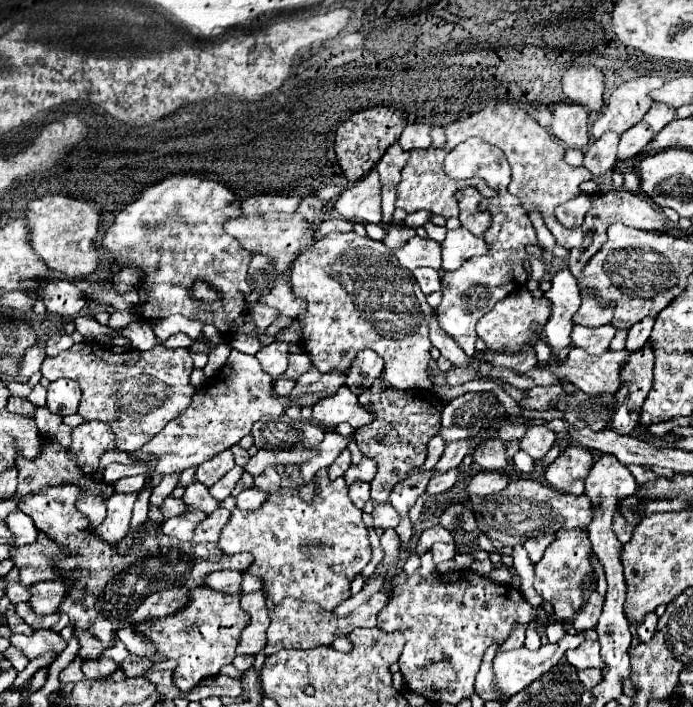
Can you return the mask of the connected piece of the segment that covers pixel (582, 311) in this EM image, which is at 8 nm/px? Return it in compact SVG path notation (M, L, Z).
M581 295L581 297L583 297L583 303L581 303L581 307L579 307L579 310L572 318L574 325L601 327L601 325L605 325L605 323L611 321L611 313L613 313L611 305L607 305L605 309L601 309L599 301L589 299L593 295Z

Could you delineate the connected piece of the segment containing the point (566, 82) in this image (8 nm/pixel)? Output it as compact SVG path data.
M569 67L563 73L563 93L589 111L599 111L603 107L605 81L597 67Z

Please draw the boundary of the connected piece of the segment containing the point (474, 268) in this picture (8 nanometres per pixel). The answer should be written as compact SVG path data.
M507 191L499 193L493 199L483 199L479 203L479 211L487 211L491 215L491 225L485 231L485 243L489 251L485 255L469 259L461 269L445 273L441 277L441 291L443 291L443 301L437 307L437 321L441 329L455 339L455 343L465 351L467 357L475 357L475 325L477 321L489 313L495 303L499 303L503 297L515 293L519 289L519 273L523 273L523 285L527 283L525 267L523 267L523 257L525 257L525 247L529 245L539 245L535 229L529 223L527 211L517 203L513 195Z

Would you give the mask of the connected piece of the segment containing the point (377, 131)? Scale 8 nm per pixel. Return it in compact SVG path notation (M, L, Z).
M385 105L353 113L343 125L339 125L335 135L335 153L337 153L337 163L343 169L343 175L349 181L359 181L363 175L367 175L375 167L375 163L383 157L387 147L399 139L405 125L407 117L399 109L391 109Z

